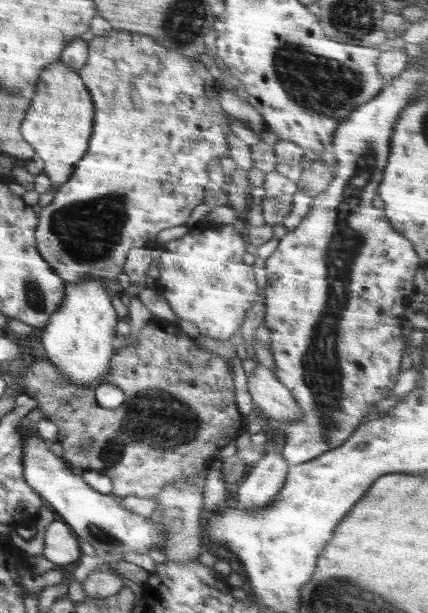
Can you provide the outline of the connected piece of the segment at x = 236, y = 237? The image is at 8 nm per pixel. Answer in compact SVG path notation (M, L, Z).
M234 225L212 228L199 234L188 232L183 237L165 243L164 251L160 255L159 277L155 286L158 294L170 304L180 320L194 323L201 334L223 341L232 338L242 320L245 320L246 313L254 305L258 292L253 265L244 263L242 259L246 251L250 251L246 250L247 243L246 239L245 242L242 240L242 234Z

